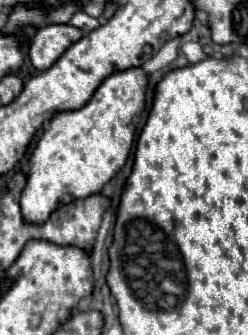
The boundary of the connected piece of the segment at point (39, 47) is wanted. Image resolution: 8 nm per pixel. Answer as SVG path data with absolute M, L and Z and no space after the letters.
M47 25L45 29L39 29L27 51L31 65L37 71L49 69L65 53L67 47L81 39L81 35L83 33L71 25Z

